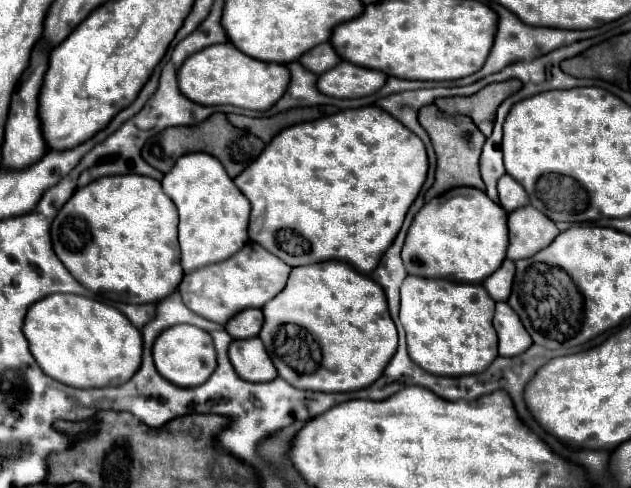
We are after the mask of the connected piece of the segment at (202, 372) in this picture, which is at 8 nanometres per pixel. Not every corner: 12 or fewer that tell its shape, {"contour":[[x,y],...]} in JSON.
{"contour":[[178,324],[156,338],[158,372],[184,388],[216,370],[212,336]]}

